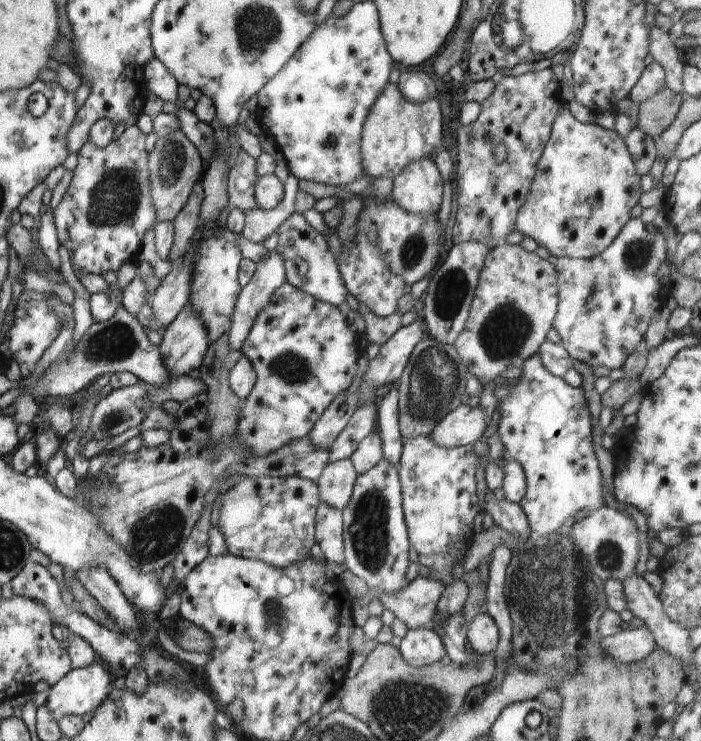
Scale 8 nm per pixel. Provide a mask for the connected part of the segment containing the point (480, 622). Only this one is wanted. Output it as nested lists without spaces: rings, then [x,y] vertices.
[[[480,613],[469,623],[467,641],[477,656],[493,653],[499,642],[499,629],[487,613]]]

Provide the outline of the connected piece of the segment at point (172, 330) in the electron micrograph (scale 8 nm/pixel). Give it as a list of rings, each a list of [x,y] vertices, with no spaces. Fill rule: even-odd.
[[[187,303],[165,329],[158,346],[170,376],[176,379],[199,370],[210,345],[208,340],[206,322]]]

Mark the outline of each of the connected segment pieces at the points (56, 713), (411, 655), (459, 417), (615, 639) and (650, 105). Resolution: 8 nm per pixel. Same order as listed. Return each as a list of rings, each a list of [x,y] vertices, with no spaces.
[[[94,662],[86,668],[72,669],[50,688],[45,706],[56,721],[67,715],[83,717],[98,709],[108,698],[114,679],[106,662]]]
[[[426,628],[408,629],[399,650],[404,662],[414,667],[426,667],[442,661],[447,655],[440,636],[434,630]]]
[[[461,404],[434,426],[436,430],[429,438],[434,440],[434,444],[446,448],[473,445],[481,440],[490,422],[480,406],[472,409],[468,404]]]
[[[642,626],[631,630],[621,630],[618,634],[602,639],[600,646],[606,654],[622,664],[631,664],[646,659],[654,652],[656,642],[650,630]]]
[[[668,87],[662,88],[652,98],[646,98],[646,102],[639,104],[638,127],[646,136],[660,136],[674,122],[683,100],[681,94],[674,93]]]

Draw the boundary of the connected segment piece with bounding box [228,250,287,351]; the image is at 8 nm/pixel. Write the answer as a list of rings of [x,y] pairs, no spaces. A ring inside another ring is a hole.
[[[268,251],[258,264],[252,280],[241,288],[228,334],[230,351],[242,349],[242,344],[252,329],[256,316],[266,308],[272,292],[284,282],[287,282],[287,279],[280,251]]]

